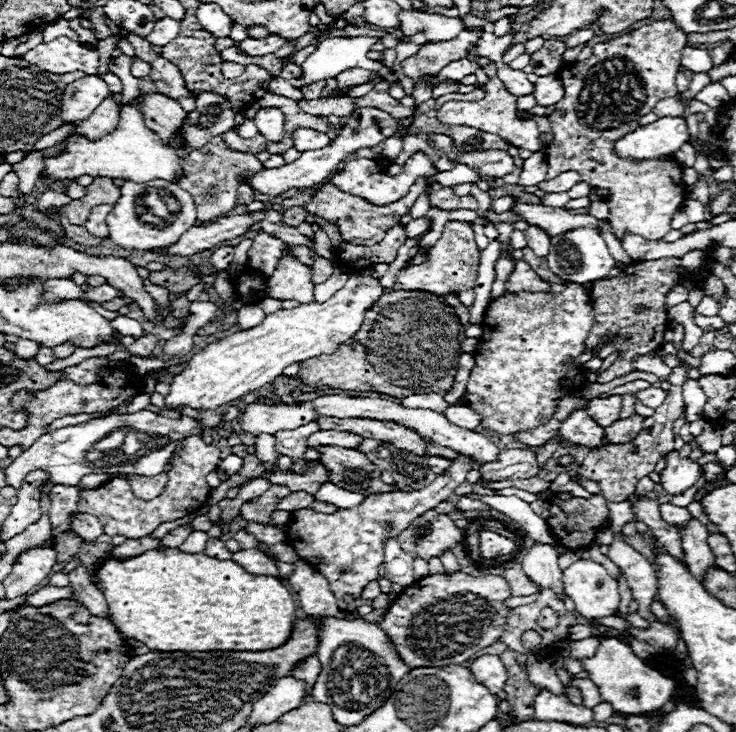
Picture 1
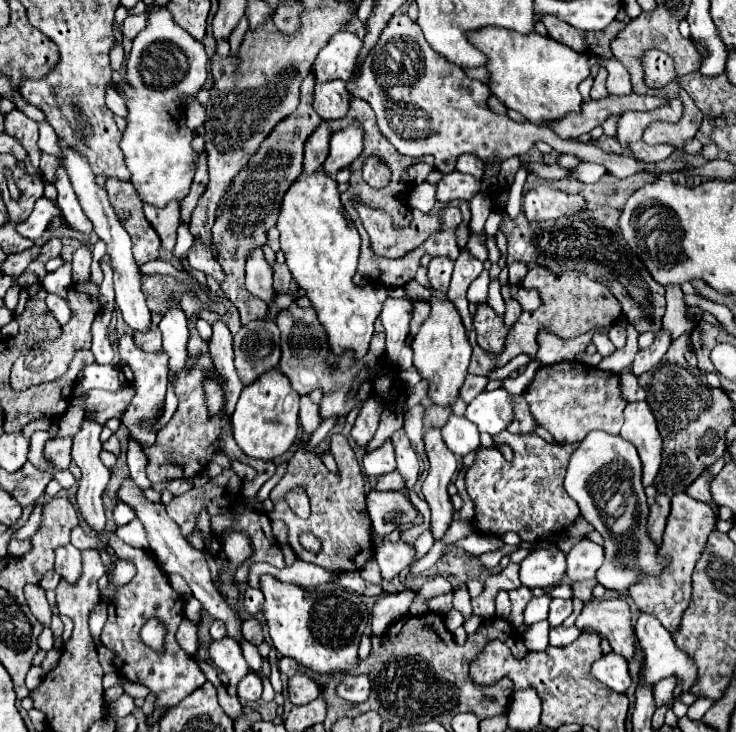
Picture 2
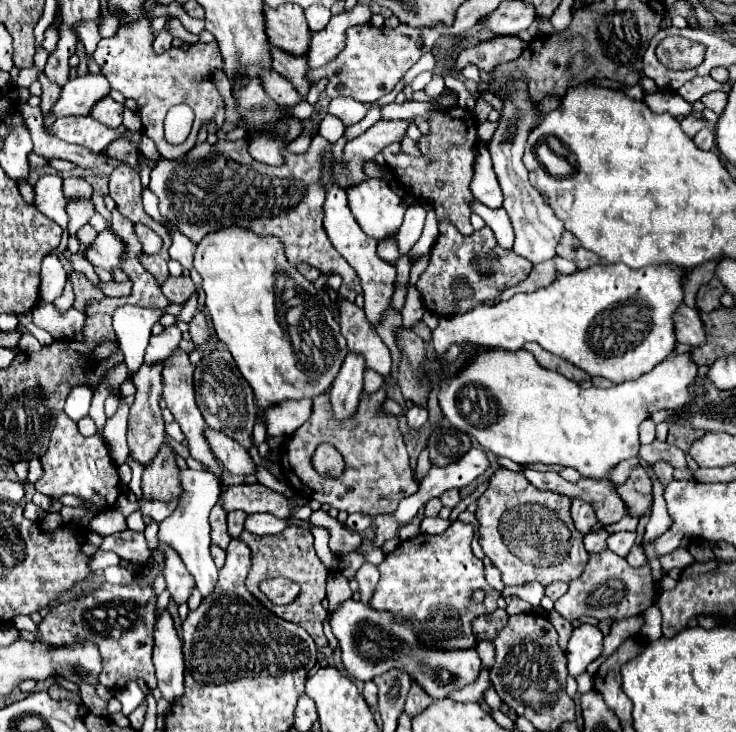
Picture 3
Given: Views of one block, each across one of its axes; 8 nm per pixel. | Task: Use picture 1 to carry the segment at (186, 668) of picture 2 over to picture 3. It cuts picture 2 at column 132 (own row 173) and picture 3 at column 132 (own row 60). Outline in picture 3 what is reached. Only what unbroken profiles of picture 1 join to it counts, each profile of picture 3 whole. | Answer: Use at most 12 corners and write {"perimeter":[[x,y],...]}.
{"perimeter":[[100,588],[48,610],[38,624],[58,646],[92,642],[100,684],[142,678],[156,688],[156,592]]}

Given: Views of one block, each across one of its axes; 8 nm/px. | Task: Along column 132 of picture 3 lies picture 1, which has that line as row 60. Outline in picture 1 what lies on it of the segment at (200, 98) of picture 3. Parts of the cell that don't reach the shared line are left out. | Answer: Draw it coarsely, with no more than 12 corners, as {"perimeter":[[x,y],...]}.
{"perimeter":[[66,36],[20,58],[52,74],[96,74],[100,60]]}

